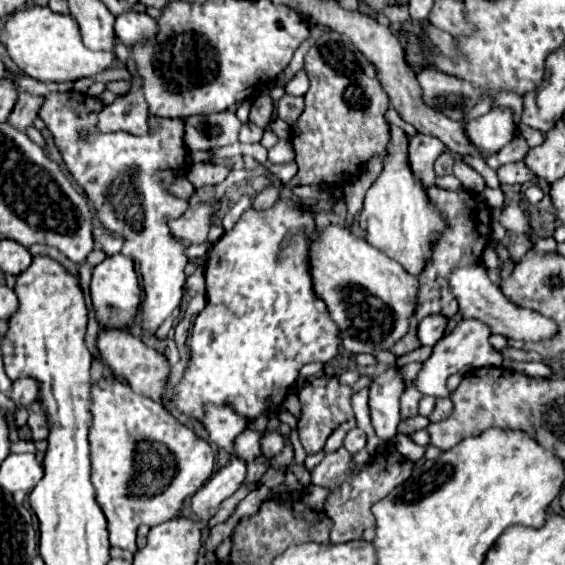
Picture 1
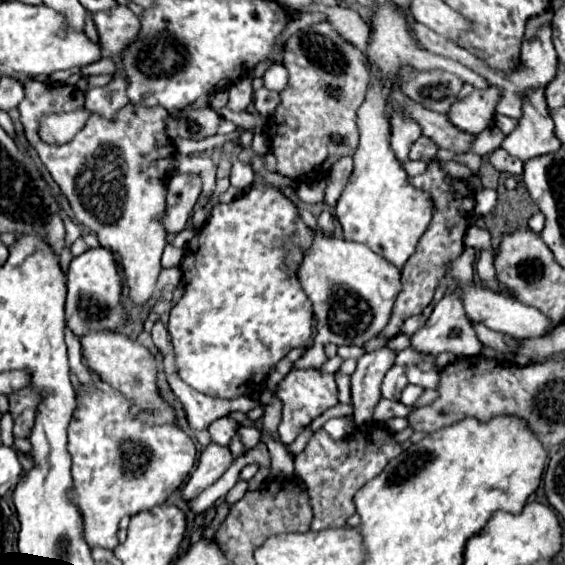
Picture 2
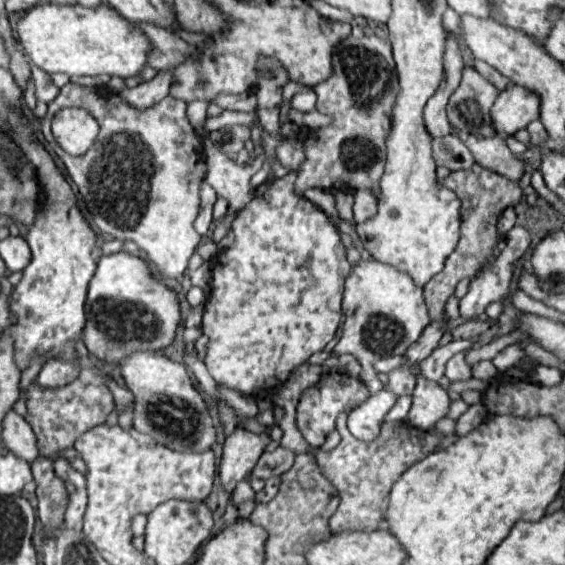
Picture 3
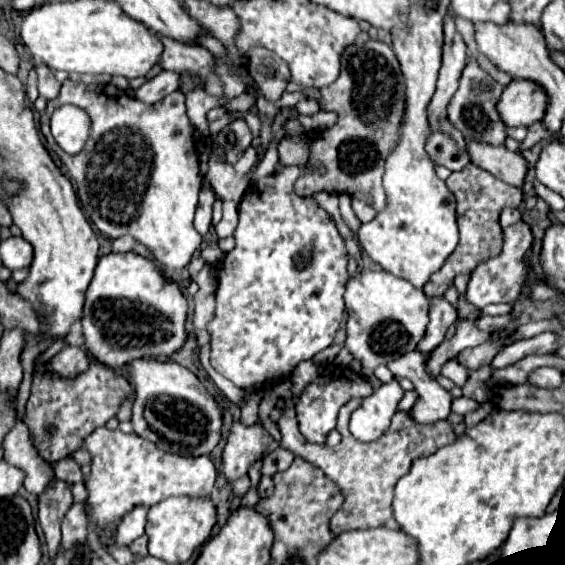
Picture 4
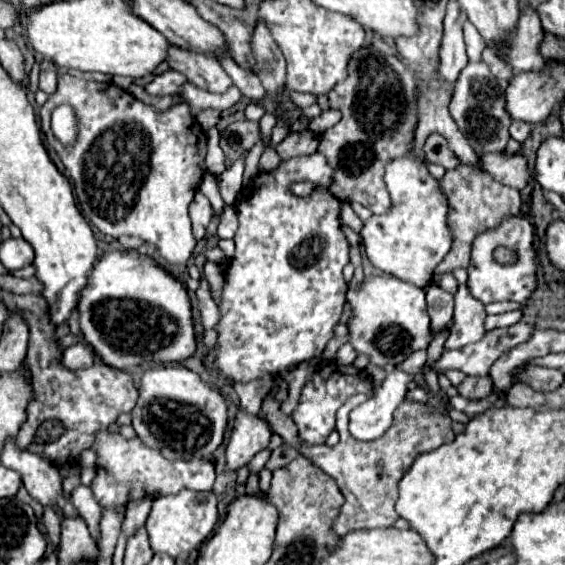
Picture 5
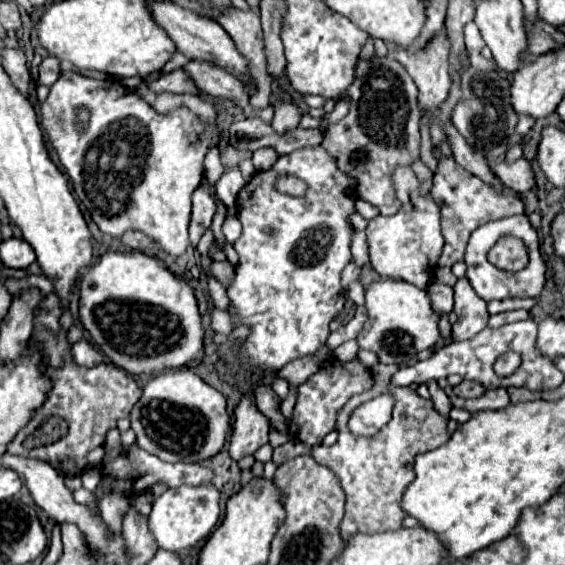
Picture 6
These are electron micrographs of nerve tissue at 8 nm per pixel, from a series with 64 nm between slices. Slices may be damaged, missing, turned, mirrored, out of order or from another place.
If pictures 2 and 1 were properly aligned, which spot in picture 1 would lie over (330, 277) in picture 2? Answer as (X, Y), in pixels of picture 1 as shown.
(352, 287)

